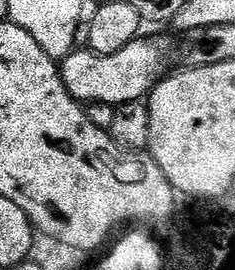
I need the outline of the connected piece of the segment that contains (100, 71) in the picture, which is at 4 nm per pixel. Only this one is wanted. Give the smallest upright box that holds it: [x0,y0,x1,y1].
[61,36,166,106]

